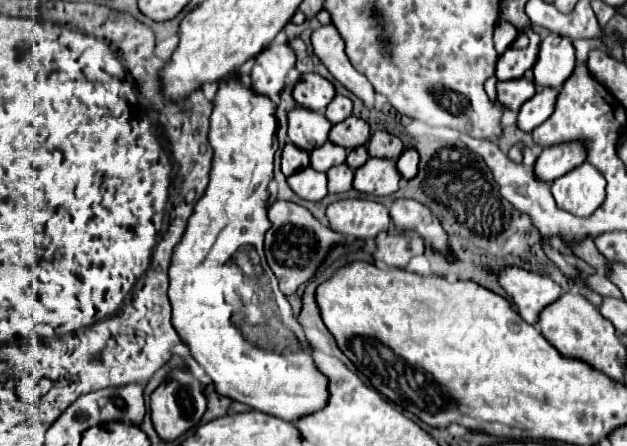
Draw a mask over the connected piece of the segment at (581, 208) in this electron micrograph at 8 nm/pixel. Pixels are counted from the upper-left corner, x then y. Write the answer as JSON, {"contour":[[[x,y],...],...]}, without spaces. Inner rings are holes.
{"contour":[[[583,163],[553,181],[551,193],[559,209],[577,217],[589,217],[605,199],[605,179],[593,165]]]}

